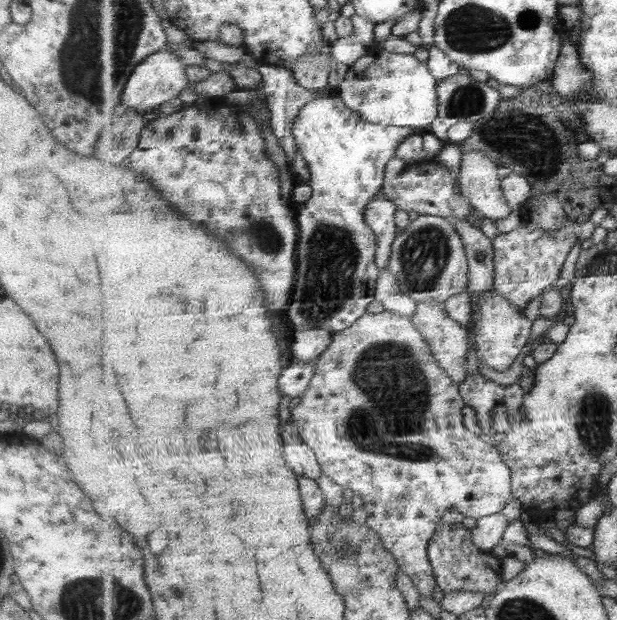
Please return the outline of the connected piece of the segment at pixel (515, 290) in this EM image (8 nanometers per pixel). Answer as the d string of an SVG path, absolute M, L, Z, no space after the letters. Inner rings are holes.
M566 219L566 225L554 233L548 233L539 224L529 221L521 222L514 230L506 234L498 234L493 239L495 249L495 275L492 293L497 293L509 298L511 304L523 311L533 299L537 299L551 285L561 277L561 269L579 241L575 233L575 225L571 219Z

